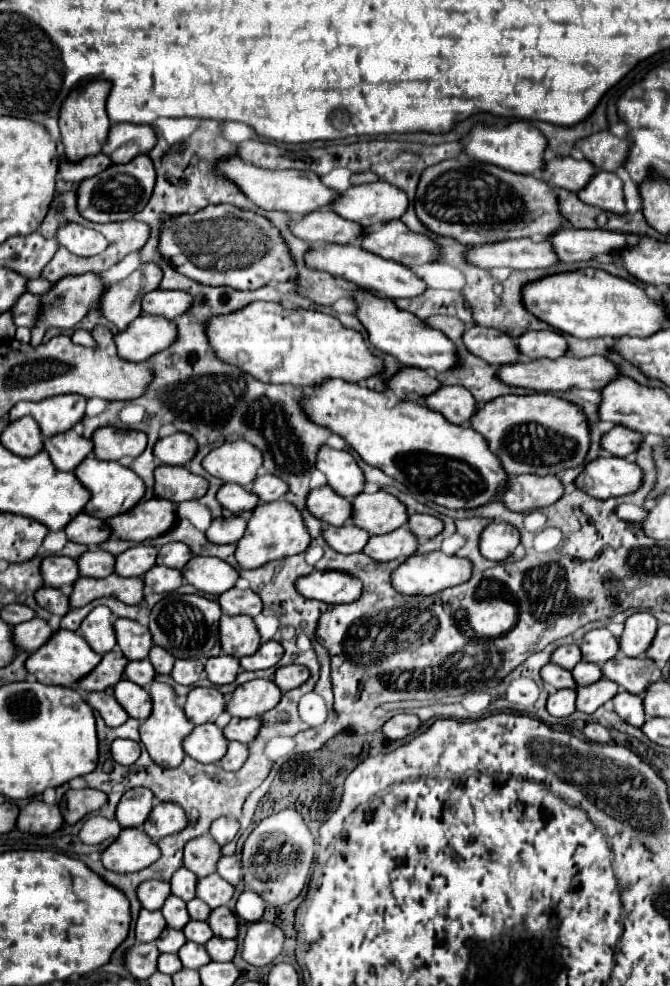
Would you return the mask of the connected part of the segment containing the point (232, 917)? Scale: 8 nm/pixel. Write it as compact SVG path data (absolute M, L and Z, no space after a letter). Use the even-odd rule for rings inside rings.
M219 907L211 911L209 927L217 937L235 939L239 933L239 917L233 911L229 911L229 907Z

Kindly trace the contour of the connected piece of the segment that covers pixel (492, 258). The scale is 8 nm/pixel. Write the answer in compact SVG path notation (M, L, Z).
M515 239L493 245L479 245L467 253L467 261L481 269L511 267L511 269L547 269L559 263L547 239Z

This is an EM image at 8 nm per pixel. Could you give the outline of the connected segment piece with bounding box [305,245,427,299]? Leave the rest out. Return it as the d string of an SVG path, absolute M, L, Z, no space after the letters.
M327 245L327 247L313 247L305 255L305 263L313 269L327 271L331 275L343 277L347 281L353 281L355 285L377 291L383 297L397 299L397 297L415 297L421 295L427 285L421 277L417 277L409 267L403 267L401 263L393 263L389 259L377 259L377 255L371 255L369 251L363 251L359 245Z

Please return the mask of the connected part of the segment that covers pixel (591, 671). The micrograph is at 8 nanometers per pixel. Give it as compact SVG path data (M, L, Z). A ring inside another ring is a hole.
M581 661L571 673L573 673L577 685L591 685L603 677L601 667L595 663L587 663L587 661Z

